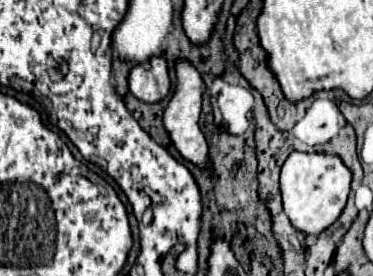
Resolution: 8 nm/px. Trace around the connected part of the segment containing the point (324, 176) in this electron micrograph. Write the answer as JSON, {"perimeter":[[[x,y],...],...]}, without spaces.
{"perimeter":[[[291,152],[281,168],[283,208],[291,224],[311,236],[329,228],[343,212],[351,190],[351,170],[335,154],[325,152]]]}

